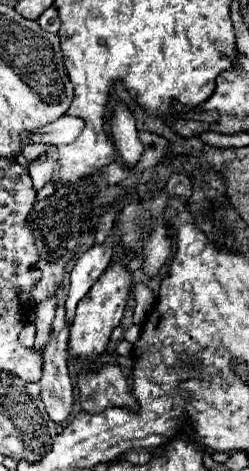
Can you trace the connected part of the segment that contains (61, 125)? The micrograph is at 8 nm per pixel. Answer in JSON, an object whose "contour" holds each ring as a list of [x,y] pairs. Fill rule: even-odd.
{"contour":[[[64,115],[52,125],[44,125],[44,129],[34,129],[32,133],[28,133],[28,137],[24,137],[24,145],[30,145],[30,143],[66,145],[66,143],[72,143],[82,129],[84,129],[84,121],[80,121],[78,117]]]}

